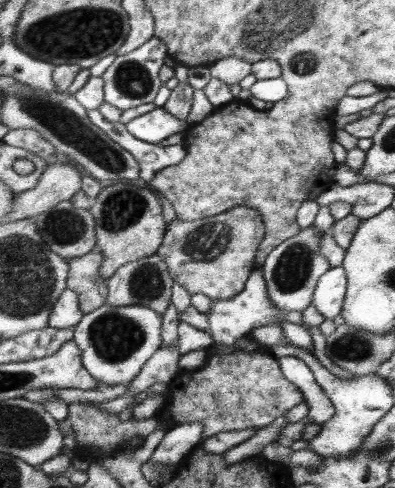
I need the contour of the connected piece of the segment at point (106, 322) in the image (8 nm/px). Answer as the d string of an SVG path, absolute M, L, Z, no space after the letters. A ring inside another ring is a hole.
M105 304L84 315L73 327L73 342L81 350L85 370L100 383L129 384L149 357L161 346L162 316L142 305L113 307Z

